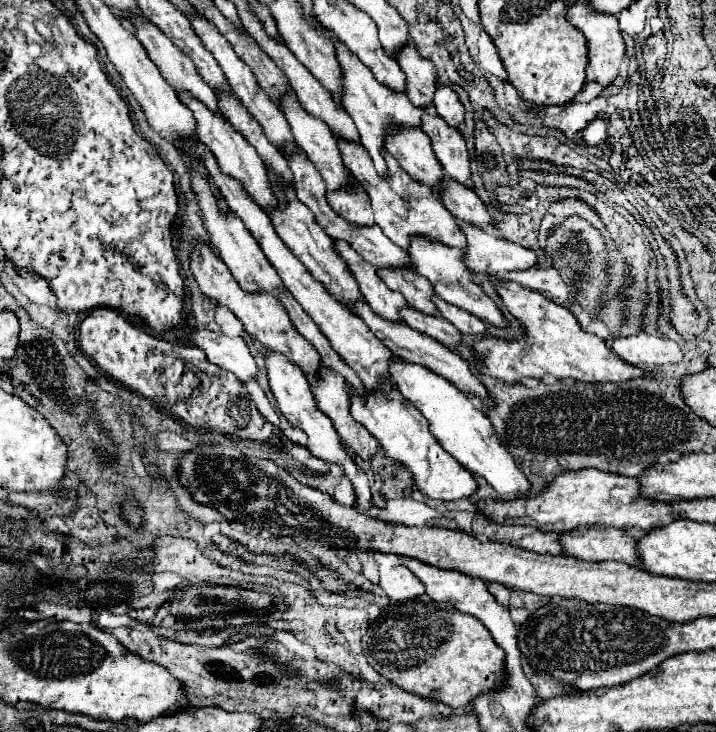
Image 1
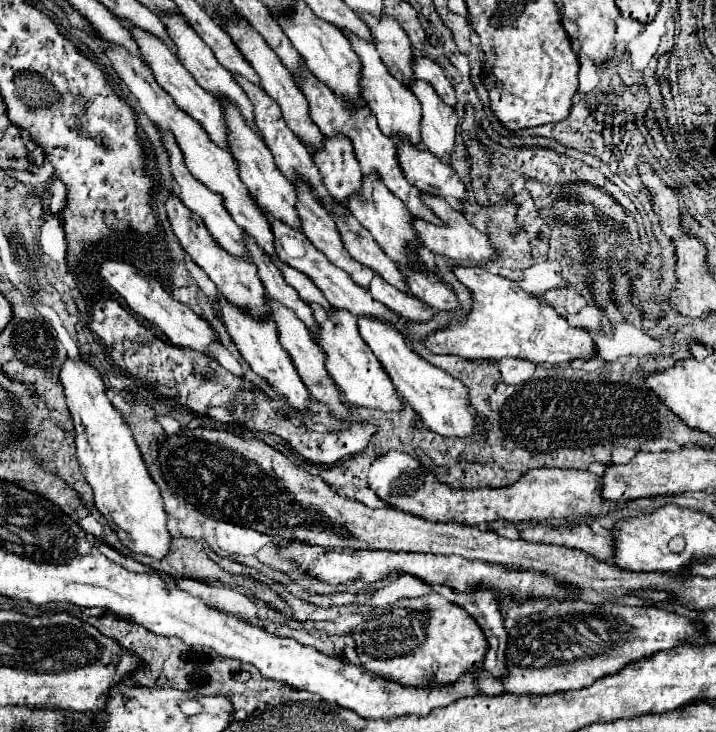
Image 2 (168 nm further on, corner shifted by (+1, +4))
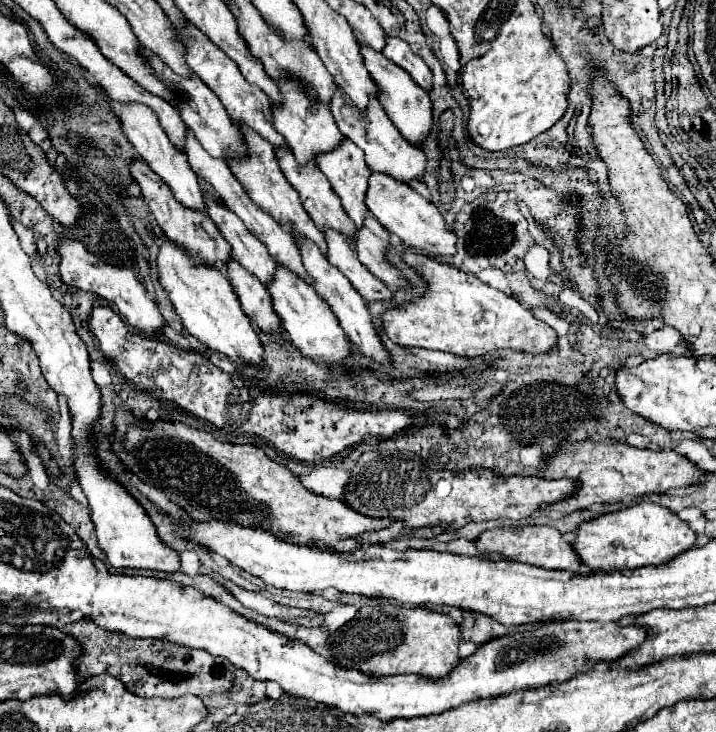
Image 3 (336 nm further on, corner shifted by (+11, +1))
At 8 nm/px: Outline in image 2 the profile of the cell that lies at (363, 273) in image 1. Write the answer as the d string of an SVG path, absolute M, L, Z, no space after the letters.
M295 189L299 193L299 221L303 221L303 235L327 255L327 259L351 275L351 279L361 285L363 289L369 287L373 271L361 263L357 263L343 247L341 235L337 233L335 221L329 213L307 193L307 189Z

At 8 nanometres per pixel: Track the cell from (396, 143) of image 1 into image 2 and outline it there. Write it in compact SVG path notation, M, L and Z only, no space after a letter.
M343 29L343 35L351 41L351 47L355 49L355 53L359 53L359 61L363 63L363 99L367 101L369 109L375 113L375 117L379 121L379 129L387 137L405 137L413 145L419 145L421 143L421 137L419 137L421 105L419 105L417 97L413 95L413 91L407 85L403 85L401 81L397 81L387 71L387 67L379 59L379 53L371 41L363 41L361 37L355 37L355 33L347 33L345 29Z

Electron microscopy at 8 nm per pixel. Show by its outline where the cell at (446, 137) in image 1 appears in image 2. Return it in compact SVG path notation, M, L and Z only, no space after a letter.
M411 81L409 85L415 93L415 97L421 103L423 117L421 117L421 143L427 151L431 151L435 157L441 157L447 161L447 157L453 151L455 133L457 133L457 115L455 109L443 103L435 89L427 85L427 81Z

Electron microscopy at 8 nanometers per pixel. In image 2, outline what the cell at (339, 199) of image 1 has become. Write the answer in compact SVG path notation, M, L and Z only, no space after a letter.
M325 137L319 149L313 149L313 161L319 165L323 183L333 199L345 203L347 197L361 189L361 169L355 161L355 149L347 137Z

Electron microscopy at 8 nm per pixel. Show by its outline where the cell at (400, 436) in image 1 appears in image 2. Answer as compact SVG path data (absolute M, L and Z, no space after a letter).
M311 305L311 311L315 313L315 321L319 321L319 337L315 337L315 343L323 349L327 357L327 371L331 373L331 379L341 389L343 397L355 405L369 407L369 409L383 409L383 411L399 411L401 399L381 367L379 359L371 353L369 345L359 337L357 331L357 317L347 313L345 309L323 309L321 305Z

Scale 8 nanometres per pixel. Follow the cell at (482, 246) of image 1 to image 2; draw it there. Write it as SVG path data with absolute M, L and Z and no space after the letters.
M423 193L423 203L435 213L435 217L441 219L443 225L433 225L433 223L427 223L419 217L413 217L411 219L411 225L413 229L417 231L417 239L429 247L433 253L439 253L439 255L445 255L453 261L459 261L459 263L481 263L481 261L487 261L491 255L493 255L493 247L487 239L485 233L477 231L467 219L463 213L459 213L457 209L453 209L443 197L431 197L429 193Z

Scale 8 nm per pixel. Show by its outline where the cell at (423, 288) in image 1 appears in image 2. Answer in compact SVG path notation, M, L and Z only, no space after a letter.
M353 215L347 217L347 221L335 221L335 223L337 223L345 249L355 261L371 267L393 287L407 291L405 277L401 275L397 265L383 253L383 249L375 243L371 233L367 233L367 229L363 229L363 225L359 225L359 221L355 221Z

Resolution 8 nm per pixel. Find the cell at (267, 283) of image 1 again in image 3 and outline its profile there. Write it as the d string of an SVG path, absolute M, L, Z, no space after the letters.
M111 102L113 104L113 110L117 112L119 120L121 120L121 126L123 126L123 132L125 136L129 138L129 142L133 144L135 152L139 154L139 158L171 188L175 200L179 204L183 204L185 208L191 208L191 210L199 210L201 214L207 214L207 206L203 202L203 194L201 190L197 188L197 174L189 168L189 162L185 156L181 156L173 144L169 144L169 138L165 136L165 130L161 128L157 116L145 108L143 104L117 104L117 102Z

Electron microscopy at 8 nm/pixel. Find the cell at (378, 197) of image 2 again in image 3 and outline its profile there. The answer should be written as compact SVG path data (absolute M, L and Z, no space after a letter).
M345 140L345 144L341 144L341 148L337 148L337 152L329 152L327 156L321 156L321 160L317 160L317 166L327 176L327 180L331 182L335 194L341 198L341 204L343 204L343 210L347 212L347 216L355 222L357 228L363 228L365 218L371 216L369 208L365 206L367 180L371 176L371 170L365 164L363 150L359 146L355 146L351 140Z

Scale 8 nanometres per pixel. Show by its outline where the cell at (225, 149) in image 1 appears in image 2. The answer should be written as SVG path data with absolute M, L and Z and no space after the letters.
M131 25L127 27L131 31L131 37L135 39L137 47L139 47L139 53L141 53L141 59L145 61L145 65L149 65L155 81L175 99L175 103L185 111L189 113L191 117L195 117L203 129L207 129L209 137L213 143L217 143L219 147L223 149L229 149L227 147L227 125L223 121L223 109L219 105L219 101L215 97L211 97L211 93L207 93L193 77L191 73L185 71L185 67L181 65L181 61L177 59L177 55L171 53L171 49L167 49L167 45L163 45L163 41L159 41L157 37L151 37L151 33L143 33L143 29L131 29Z

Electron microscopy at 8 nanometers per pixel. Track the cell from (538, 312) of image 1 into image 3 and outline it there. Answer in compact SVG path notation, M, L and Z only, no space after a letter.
M405 252L405 262L411 264L427 282L429 290L413 304L405 304L383 316L387 336L405 348L443 350L457 356L483 356L495 350L517 350L527 354L545 354L557 346L557 332L537 320L529 308L523 308L513 296L491 288L473 274L441 264L425 254Z

